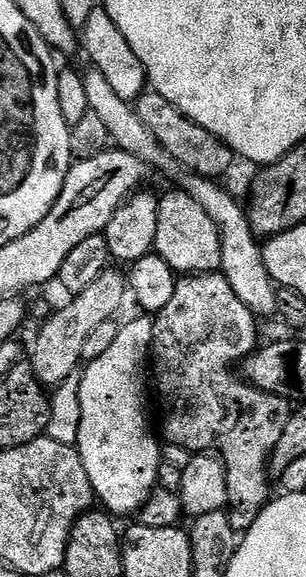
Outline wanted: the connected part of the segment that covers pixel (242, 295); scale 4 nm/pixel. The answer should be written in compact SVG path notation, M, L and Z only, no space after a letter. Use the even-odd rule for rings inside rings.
M88 69L83 72L83 76L86 97L90 101L88 110L98 113L98 118L106 124L109 140L119 150L138 157L138 161L142 161L145 168L152 170L153 167L154 170L161 171L162 174L173 179L176 182L173 184L190 197L194 197L194 201L202 205L210 221L214 221L214 225L218 227L222 245L220 271L226 277L226 281L230 281L230 289L234 289L234 297L238 297L238 301L242 301L242 305L246 305L246 309L250 309L257 317L275 316L278 311L278 294L276 295L278 287L273 283L266 269L261 244L252 232L248 212L242 206L241 200L239 203L226 188L220 187L224 185L217 180L195 175L193 171L186 169L178 161L174 161L174 157L170 157L170 153L166 153L166 149L162 149L162 145L148 132L142 117L138 117L135 106L122 97L118 97L118 93L110 89L110 84L106 81L106 77L102 77L102 73L98 73L95 69Z

